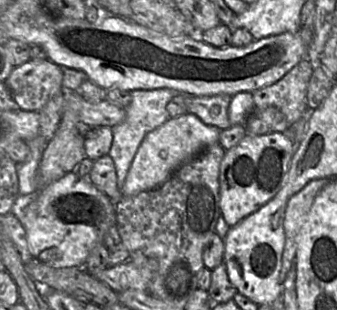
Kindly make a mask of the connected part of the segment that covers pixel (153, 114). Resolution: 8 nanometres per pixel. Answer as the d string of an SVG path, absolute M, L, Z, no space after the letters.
M167 88L131 92L132 100L125 108L126 117L124 121L112 127L113 140L108 153L114 161L117 186L120 190L123 188L129 168L144 137L170 118L166 107L175 95L175 91Z

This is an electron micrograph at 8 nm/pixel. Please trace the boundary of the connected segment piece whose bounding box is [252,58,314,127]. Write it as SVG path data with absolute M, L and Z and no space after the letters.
M303 58L277 82L252 92L255 109L273 106L286 117L289 127L296 123L306 111L308 85L314 70L314 63Z

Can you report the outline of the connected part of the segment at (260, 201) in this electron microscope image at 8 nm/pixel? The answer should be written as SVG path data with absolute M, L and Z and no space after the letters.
M247 133L237 145L225 151L220 164L220 209L230 227L259 210L283 187L294 155L293 141L285 133Z

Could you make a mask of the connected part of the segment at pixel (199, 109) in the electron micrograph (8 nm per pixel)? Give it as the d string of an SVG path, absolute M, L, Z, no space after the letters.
M219 94L213 96L186 96L186 111L197 116L203 123L218 128L230 128L228 107L231 96Z

